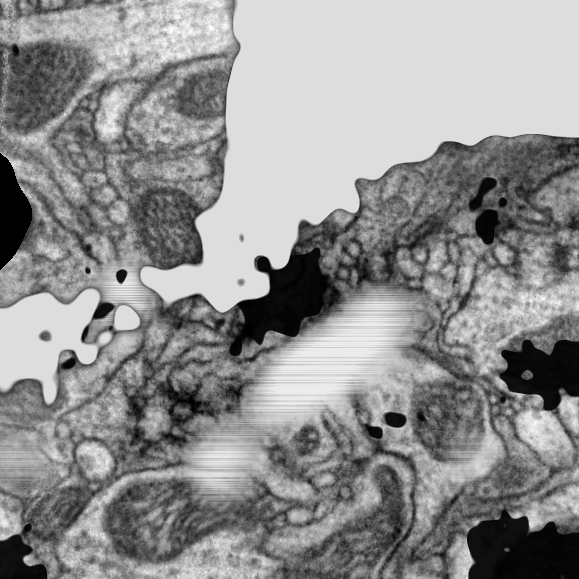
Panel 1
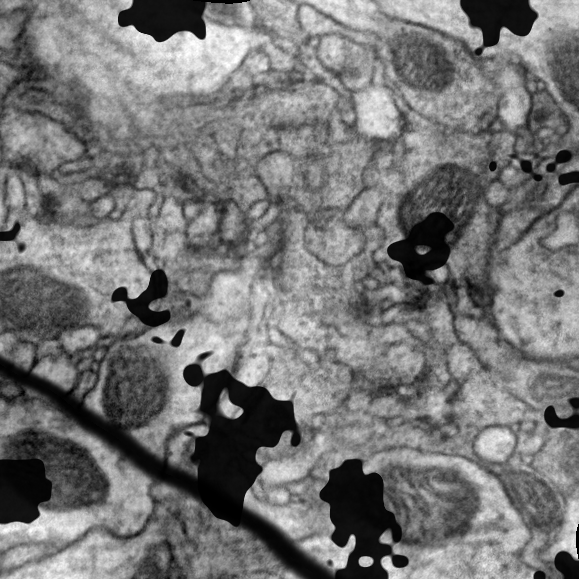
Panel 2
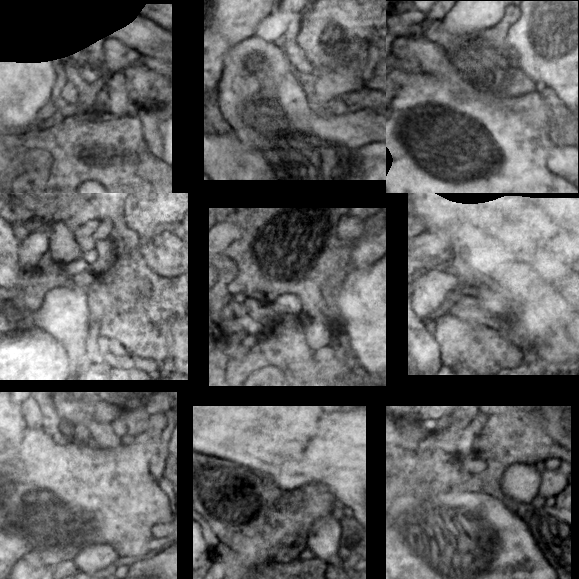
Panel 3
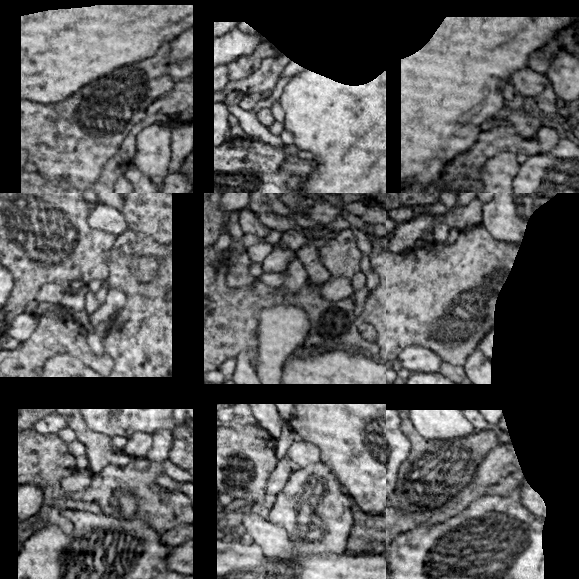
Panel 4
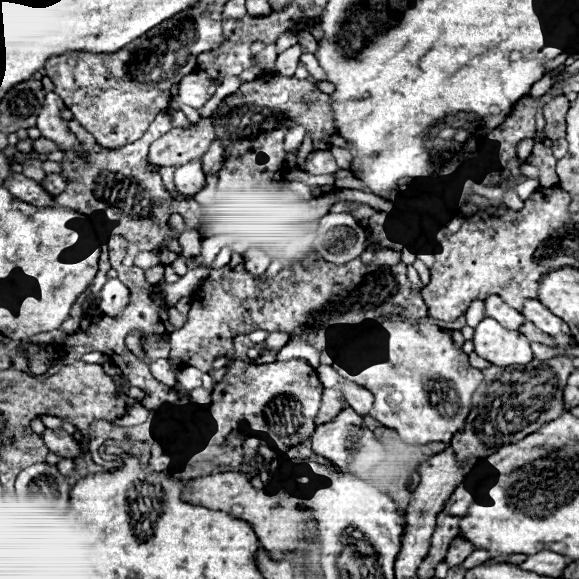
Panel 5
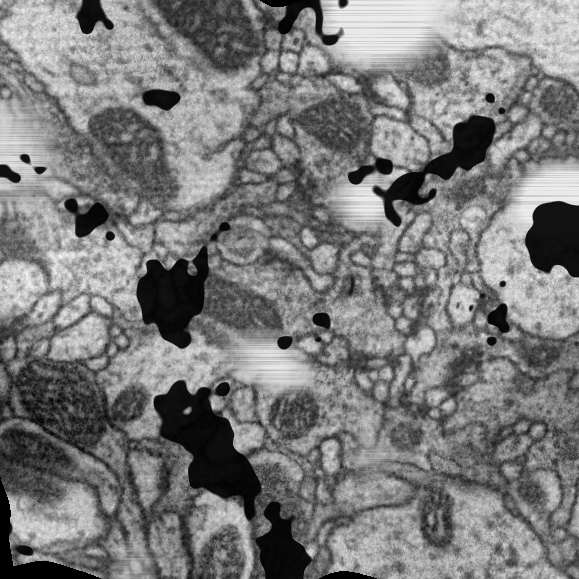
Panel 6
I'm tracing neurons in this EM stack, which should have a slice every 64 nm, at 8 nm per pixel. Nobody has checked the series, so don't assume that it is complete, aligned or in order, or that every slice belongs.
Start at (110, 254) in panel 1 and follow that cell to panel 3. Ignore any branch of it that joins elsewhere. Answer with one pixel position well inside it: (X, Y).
(366, 253)

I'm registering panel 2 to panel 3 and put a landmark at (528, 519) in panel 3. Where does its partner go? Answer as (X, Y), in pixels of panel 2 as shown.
(504, 478)

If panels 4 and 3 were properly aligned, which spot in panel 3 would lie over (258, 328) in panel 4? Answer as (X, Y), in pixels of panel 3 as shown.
(90, 316)

